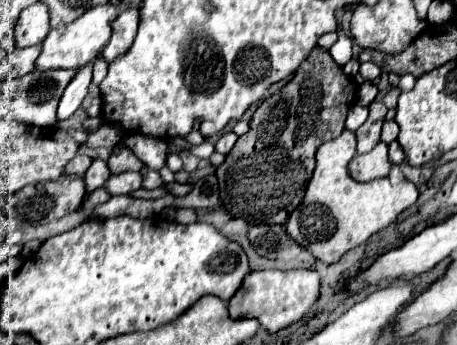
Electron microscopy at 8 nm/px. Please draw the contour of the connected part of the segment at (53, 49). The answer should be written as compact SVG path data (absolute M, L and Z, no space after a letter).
M102 4L96 8L90 8L74 20L72 24L60 24L60 28L52 28L42 44L42 52L36 60L36 68L48 70L48 68L80 68L88 62L92 62L102 48L108 44L112 34L112 20L120 14L120 8L116 4Z

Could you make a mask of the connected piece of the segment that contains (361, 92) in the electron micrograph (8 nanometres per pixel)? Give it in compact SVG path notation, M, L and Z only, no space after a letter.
M372 82L362 84L362 86L358 88L358 104L360 104L360 106L370 106L370 104L374 102L376 94L378 94L378 88L376 88Z

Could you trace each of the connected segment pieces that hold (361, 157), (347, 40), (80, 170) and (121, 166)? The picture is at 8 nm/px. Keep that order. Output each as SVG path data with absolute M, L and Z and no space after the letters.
M378 142L366 154L356 154L350 162L350 174L354 180L360 180L360 182L388 176L390 168L392 164L388 160L388 144L384 142Z
M338 26L338 40L336 44L330 48L330 54L332 58L336 60L336 64L344 66L350 58L352 58L352 38L342 30L342 26Z
M78 154L74 160L68 162L66 172L68 172L68 174L76 174L76 176L84 176L84 172L88 170L90 164L92 164L92 158L90 158L90 156L86 156L86 154Z
M118 144L108 158L108 168L110 168L110 174L122 174L128 170L142 170L144 164L136 158L136 154L130 148Z

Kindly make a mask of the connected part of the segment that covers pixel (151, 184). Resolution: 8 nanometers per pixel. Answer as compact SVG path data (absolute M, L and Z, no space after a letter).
M148 170L146 174L144 174L144 182L142 182L142 186L146 188L146 190L154 190L154 188L160 188L164 182L162 182L162 178L160 178L160 172L156 172L156 170Z

